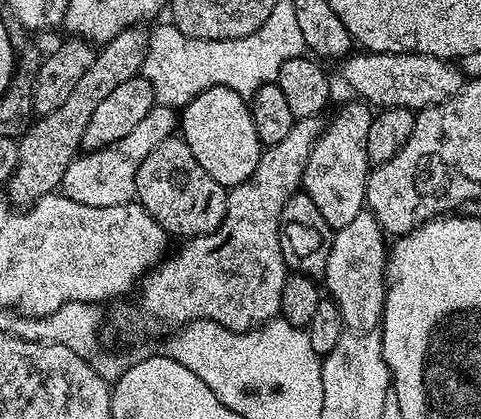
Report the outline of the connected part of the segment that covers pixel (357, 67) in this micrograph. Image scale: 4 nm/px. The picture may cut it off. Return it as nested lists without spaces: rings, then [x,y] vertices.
[[[364,50],[363,55],[352,53],[338,64],[339,75],[356,91],[362,102],[375,109],[404,107],[420,112],[425,107],[444,103],[463,87],[465,76],[454,62],[432,55],[409,53],[377,53]]]

